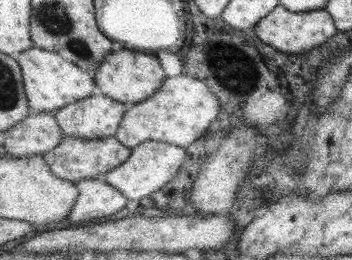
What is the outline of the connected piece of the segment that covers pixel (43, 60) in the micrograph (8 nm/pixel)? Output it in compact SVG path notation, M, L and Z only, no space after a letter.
M32 48L22 53L18 61L25 72L25 88L33 112L56 113L71 103L89 98L100 91L95 76L57 51Z

